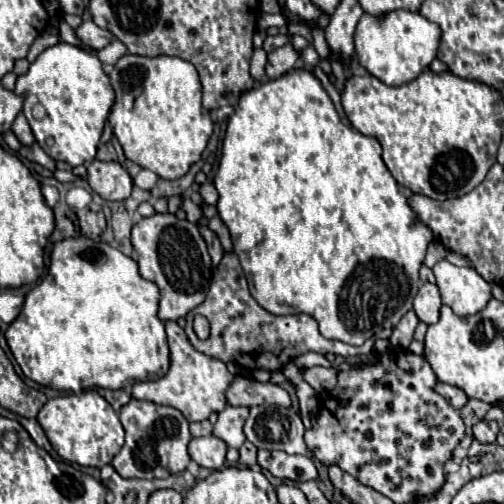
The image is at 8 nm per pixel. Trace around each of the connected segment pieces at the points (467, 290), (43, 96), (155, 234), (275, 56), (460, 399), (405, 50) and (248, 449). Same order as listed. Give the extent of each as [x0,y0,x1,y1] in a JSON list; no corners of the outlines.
[[434,260,492,316],[16,42,114,166],[132,214,212,322],[266,44,298,78],[434,382,468,410],[356,10,440,86],[240,440,256,468]]

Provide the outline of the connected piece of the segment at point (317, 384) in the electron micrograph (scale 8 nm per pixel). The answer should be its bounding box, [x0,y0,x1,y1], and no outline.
[302,366,336,392]

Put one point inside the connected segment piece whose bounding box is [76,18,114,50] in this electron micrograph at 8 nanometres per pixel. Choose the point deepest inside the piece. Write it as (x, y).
(92, 35)

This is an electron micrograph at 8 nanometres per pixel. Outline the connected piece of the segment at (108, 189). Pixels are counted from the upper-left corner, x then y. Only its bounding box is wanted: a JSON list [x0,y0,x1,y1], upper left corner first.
[86,160,132,200]

